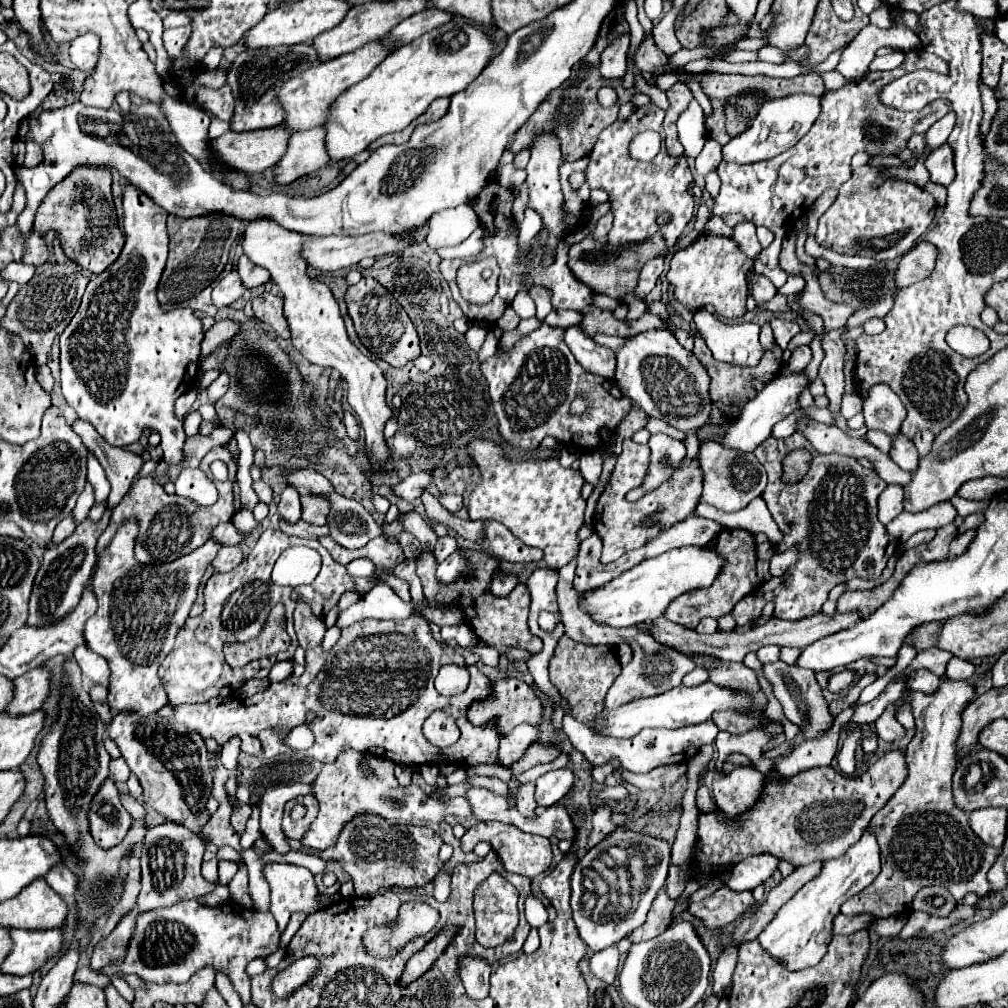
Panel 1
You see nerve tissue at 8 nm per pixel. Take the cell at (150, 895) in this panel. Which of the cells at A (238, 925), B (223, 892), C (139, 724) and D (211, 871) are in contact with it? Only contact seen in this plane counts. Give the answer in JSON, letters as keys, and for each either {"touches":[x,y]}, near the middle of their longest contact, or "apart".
{"A":{"touches":[169,906]},"B":{"touches":[208,892]},"C":{"touches":[184,826]},"D":{"touches":[203,876]}}

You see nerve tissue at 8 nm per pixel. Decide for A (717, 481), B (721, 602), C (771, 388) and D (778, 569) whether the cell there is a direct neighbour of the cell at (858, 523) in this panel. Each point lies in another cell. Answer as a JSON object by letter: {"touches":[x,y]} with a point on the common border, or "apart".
{"A":{"touches":[764,469]},"B":{"touches":[738,602]},"C":{"touches":[760,443]},"D":{"touches":[793,563]}}

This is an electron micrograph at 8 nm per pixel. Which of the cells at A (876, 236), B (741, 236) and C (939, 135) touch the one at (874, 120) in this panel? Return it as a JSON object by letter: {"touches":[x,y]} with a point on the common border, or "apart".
{"A":{"touches":[847,179]},"B":{"touches":[744,220]},"C":{"touches":[937,121]}}

